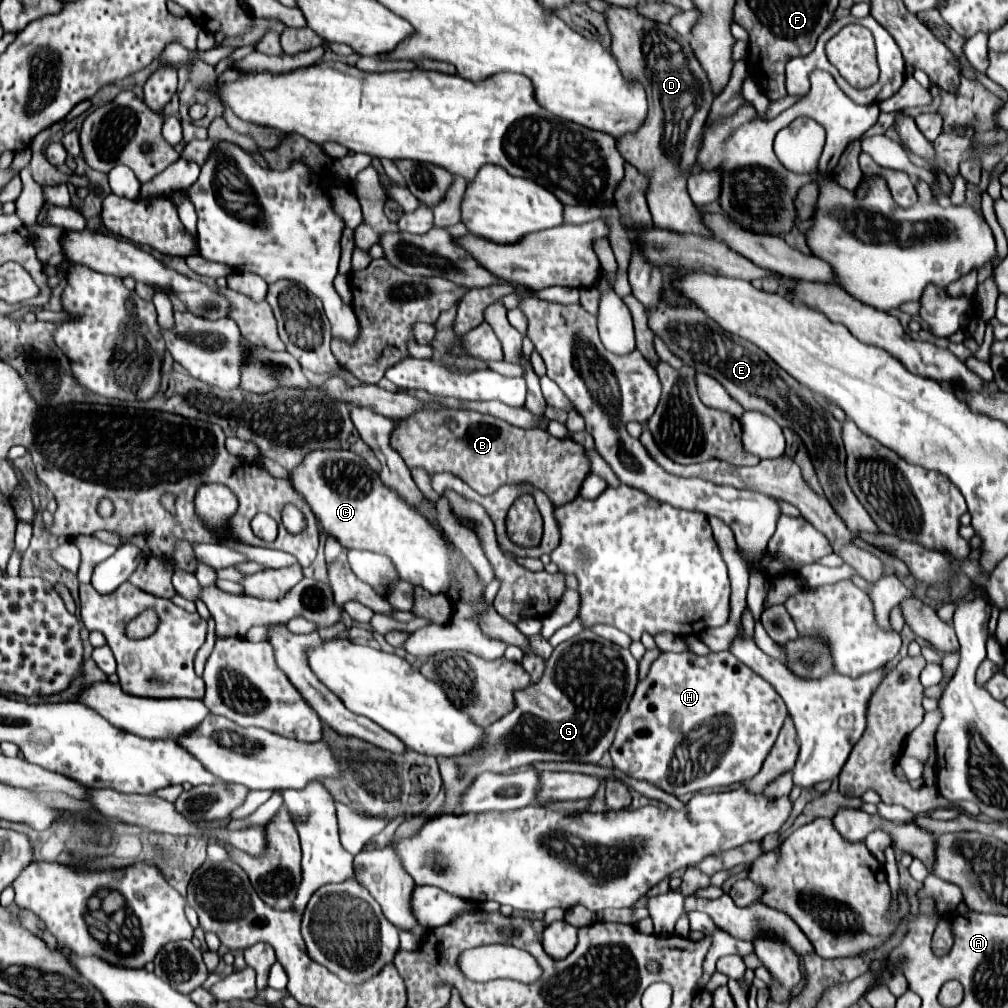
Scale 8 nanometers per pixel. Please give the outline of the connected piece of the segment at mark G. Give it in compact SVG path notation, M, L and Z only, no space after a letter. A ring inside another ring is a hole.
M583 630L575 638L559 644L551 658L545 662L543 676L537 682L531 682L531 686L523 690L515 690L515 708L503 716L501 720L493 722L487 728L487 744L483 750L455 756L451 760L439 760L441 776L447 786L447 806L443 812L455 814L459 806L459 798L465 792L465 788L479 776L483 770L493 772L509 772L519 766L529 766L533 762L589 762L599 764L603 754L611 748L615 732L619 728L621 716L627 712L627 704L631 702L631 696L635 692L635 686L639 682L639 662L631 656L627 648L621 648L591 630Z

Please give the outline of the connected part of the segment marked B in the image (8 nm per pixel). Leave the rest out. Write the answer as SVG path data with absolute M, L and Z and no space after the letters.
M473 410L417 412L399 422L391 444L409 468L423 466L429 474L451 472L479 494L491 494L503 484L529 484L545 492L555 506L575 500L589 472L585 448L573 438L553 438L541 428L517 428Z

